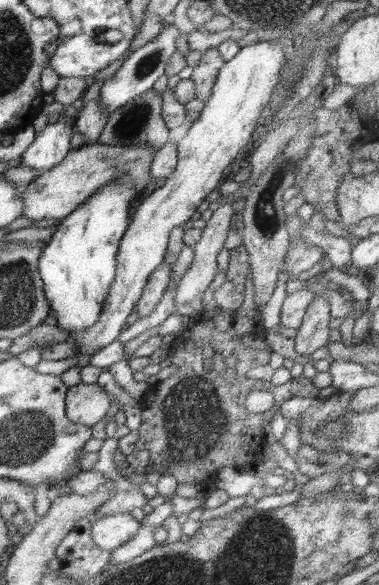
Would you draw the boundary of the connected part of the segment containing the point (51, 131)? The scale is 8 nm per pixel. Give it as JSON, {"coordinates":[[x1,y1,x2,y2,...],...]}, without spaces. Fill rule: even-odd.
{"coordinates":[[64,119,48,124,21,155,22,165,37,171,56,167,72,150,73,132,72,122]]}

